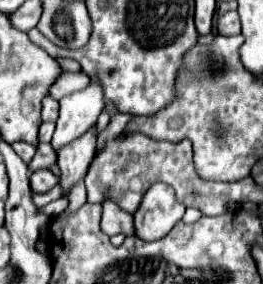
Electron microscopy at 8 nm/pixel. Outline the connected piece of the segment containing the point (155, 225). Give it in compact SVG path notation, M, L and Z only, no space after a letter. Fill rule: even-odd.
M151 185L143 197L141 207L133 215L135 235L143 241L155 241L165 237L177 221L183 217L185 205L181 205L169 185Z

